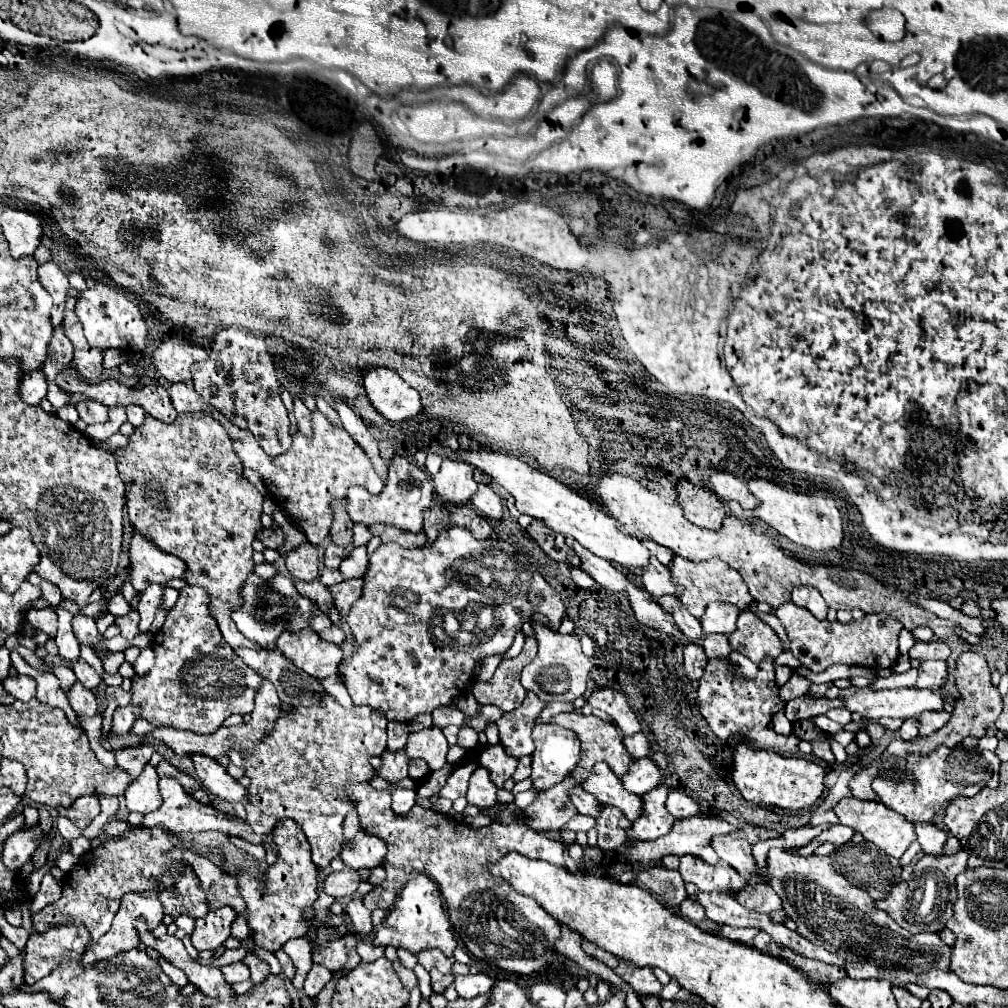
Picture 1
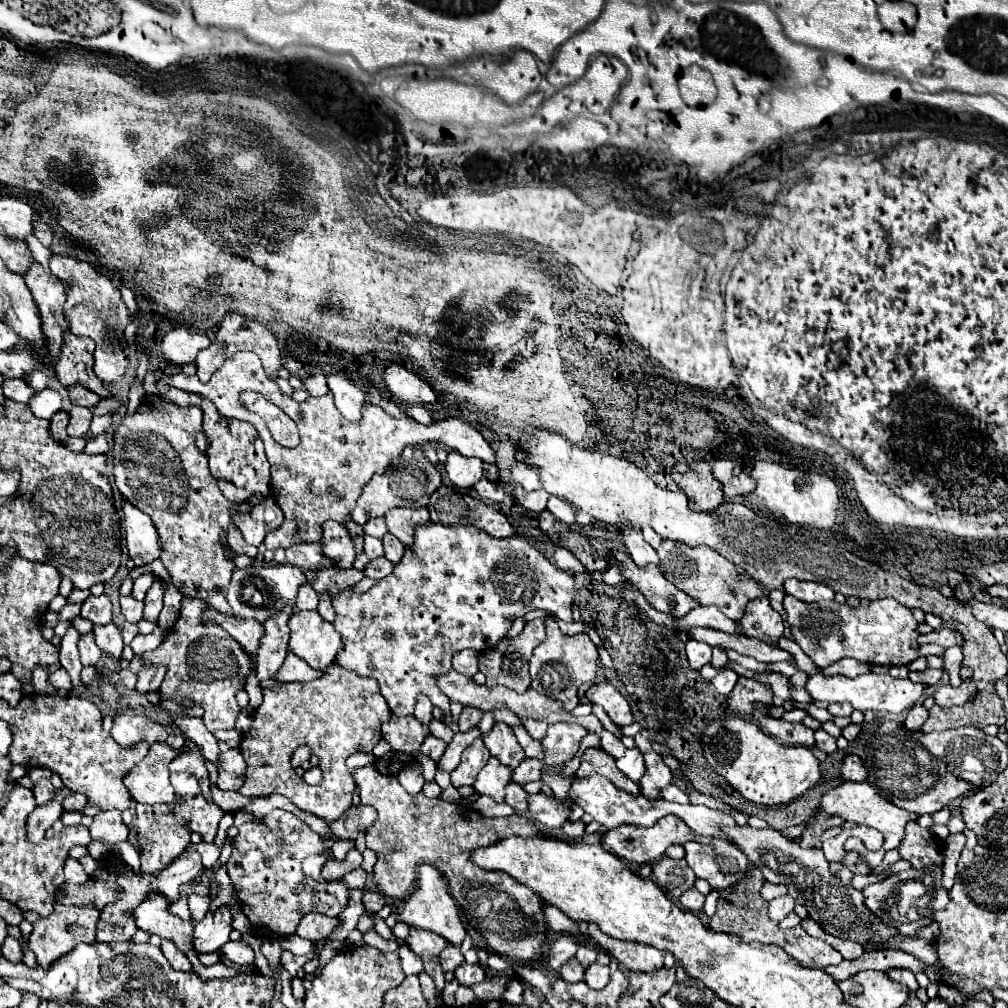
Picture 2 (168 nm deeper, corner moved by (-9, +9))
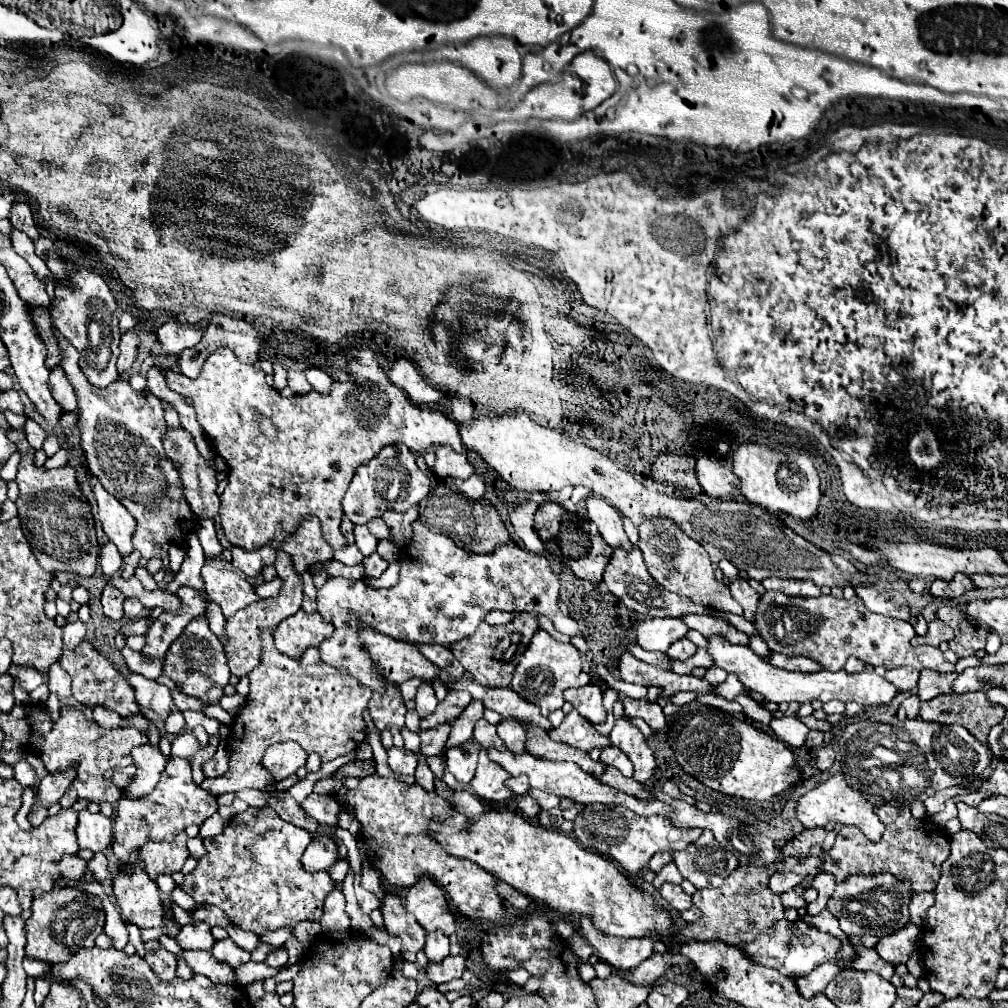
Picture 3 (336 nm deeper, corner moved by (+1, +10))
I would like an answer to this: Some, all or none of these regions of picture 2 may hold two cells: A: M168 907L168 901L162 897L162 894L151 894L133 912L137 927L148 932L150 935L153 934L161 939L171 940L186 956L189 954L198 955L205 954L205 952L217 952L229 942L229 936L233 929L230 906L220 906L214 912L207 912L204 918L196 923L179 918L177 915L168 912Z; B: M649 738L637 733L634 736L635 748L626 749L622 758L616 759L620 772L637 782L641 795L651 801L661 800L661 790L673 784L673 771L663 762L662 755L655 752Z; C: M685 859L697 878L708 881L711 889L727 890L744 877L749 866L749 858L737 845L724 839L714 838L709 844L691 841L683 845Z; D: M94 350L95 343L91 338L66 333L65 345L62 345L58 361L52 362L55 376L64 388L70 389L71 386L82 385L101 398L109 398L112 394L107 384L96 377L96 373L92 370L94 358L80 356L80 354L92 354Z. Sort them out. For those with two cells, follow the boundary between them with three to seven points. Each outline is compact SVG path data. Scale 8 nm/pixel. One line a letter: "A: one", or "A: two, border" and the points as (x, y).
A: two, border (195, 923), (193, 926), (192, 943), (199, 953)
B: two, border (636, 746), (642, 755), (645, 765), (645, 772), (637, 782)
C: one
D: one

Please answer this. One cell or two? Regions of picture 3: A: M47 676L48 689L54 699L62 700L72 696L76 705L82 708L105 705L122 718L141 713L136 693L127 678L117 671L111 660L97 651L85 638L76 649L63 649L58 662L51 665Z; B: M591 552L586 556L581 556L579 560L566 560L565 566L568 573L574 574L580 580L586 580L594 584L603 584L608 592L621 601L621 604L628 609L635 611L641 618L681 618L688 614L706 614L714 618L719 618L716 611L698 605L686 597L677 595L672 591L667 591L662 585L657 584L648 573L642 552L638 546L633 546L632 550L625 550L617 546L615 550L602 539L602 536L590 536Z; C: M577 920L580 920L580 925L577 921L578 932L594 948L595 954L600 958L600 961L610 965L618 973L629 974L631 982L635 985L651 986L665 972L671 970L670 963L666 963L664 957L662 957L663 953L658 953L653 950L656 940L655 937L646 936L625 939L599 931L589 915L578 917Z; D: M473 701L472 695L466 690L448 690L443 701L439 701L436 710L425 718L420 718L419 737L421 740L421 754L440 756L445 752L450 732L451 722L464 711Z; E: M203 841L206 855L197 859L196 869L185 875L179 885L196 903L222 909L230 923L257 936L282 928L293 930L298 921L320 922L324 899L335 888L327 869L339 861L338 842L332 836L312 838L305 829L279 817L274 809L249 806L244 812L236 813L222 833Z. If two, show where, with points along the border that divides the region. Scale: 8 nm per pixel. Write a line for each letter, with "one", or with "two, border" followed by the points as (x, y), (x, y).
A: two, border (58, 661), (59, 665), (68, 673), (72, 695)
B: two, border (613, 550), (603, 570), (602, 582)
C: two, border (655, 952), (642, 962), (629, 974)
D: two, border (450, 722), (442, 721), (433, 727), (419, 731)
E: two, border (313, 838), (301, 854), (301, 865), (312, 873), (319, 870), (326, 871)

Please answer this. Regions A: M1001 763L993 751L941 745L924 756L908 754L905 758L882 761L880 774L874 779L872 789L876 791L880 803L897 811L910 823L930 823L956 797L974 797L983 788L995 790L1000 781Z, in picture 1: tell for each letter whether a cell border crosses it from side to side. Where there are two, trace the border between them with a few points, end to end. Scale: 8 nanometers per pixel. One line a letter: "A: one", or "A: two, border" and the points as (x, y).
A: one

